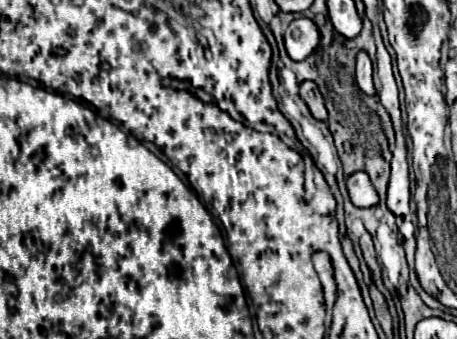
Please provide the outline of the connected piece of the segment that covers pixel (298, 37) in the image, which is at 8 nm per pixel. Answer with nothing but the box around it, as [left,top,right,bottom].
[284,17,320,61]

